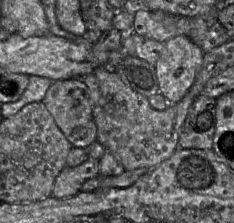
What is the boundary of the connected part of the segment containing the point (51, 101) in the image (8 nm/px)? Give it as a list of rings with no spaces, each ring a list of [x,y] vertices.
[[[82,79],[53,81],[43,103],[74,148],[87,149],[97,141],[91,96]]]

